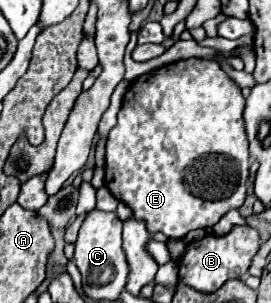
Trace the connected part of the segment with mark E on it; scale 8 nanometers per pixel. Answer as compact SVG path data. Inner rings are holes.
M187 58L179 60L167 66L161 66L149 74L139 76L137 80L131 82L125 102L117 114L117 124L111 128L109 138L107 138L107 154L105 154L105 186L111 190L111 194L127 204L133 210L133 216L137 220L143 220L147 224L147 230L151 234L163 232L169 238L183 238L189 230L197 228L209 228L219 222L219 218L229 212L231 208L239 208L245 200L247 192L247 176L249 176L249 152L247 152L247 134L245 134L245 124L243 124L243 108L245 108L245 98L241 94L241 88L223 72L217 60L213 58Z

